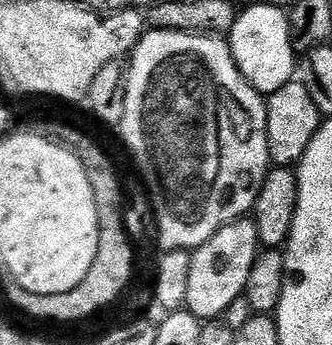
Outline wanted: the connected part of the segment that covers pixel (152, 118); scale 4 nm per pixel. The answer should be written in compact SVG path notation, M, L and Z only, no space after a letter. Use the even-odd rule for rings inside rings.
M150 29L143 33L138 46L128 57L124 119L120 132L122 132L122 141L126 144L127 151L134 156L134 161L138 164L139 171L142 172L142 181L146 184L147 191L150 192L150 201L154 204L154 217L158 220L158 241L162 244L163 250L193 251L199 249L204 242L212 239L212 235L216 235L216 231L220 231L220 227L224 227L230 221L245 218L253 210L260 187L272 168L266 134L266 102L263 94L257 93L246 82L244 75L238 70L238 64L234 61L234 52L230 50L229 44L218 35L164 31L163 29Z

